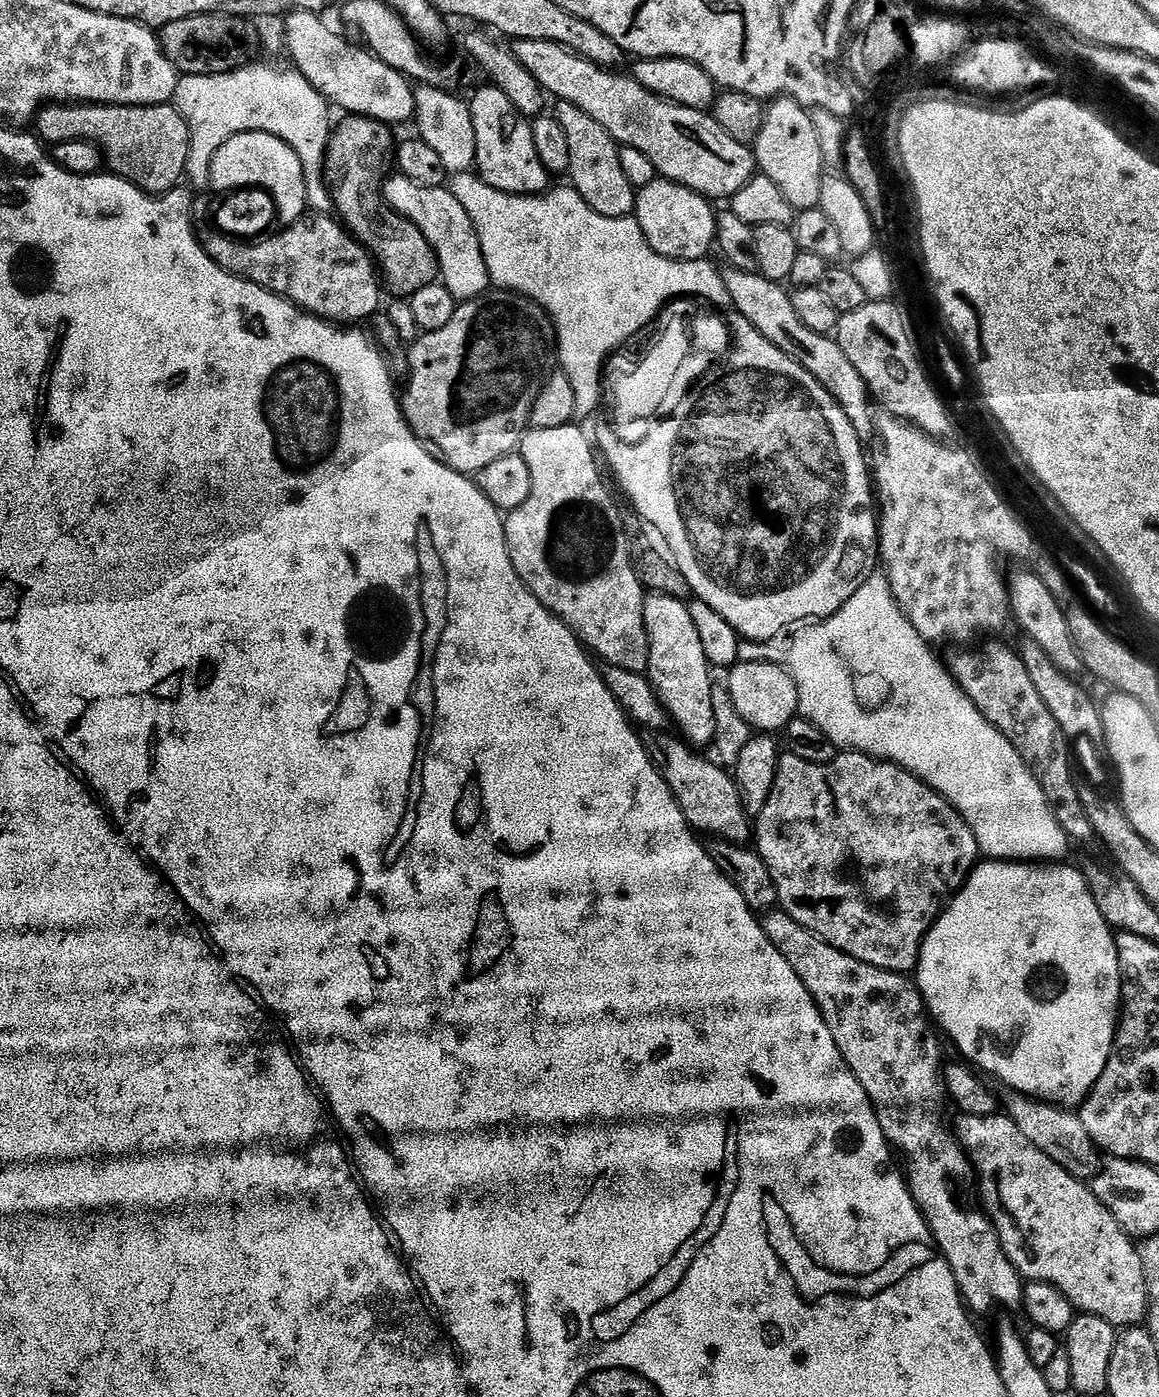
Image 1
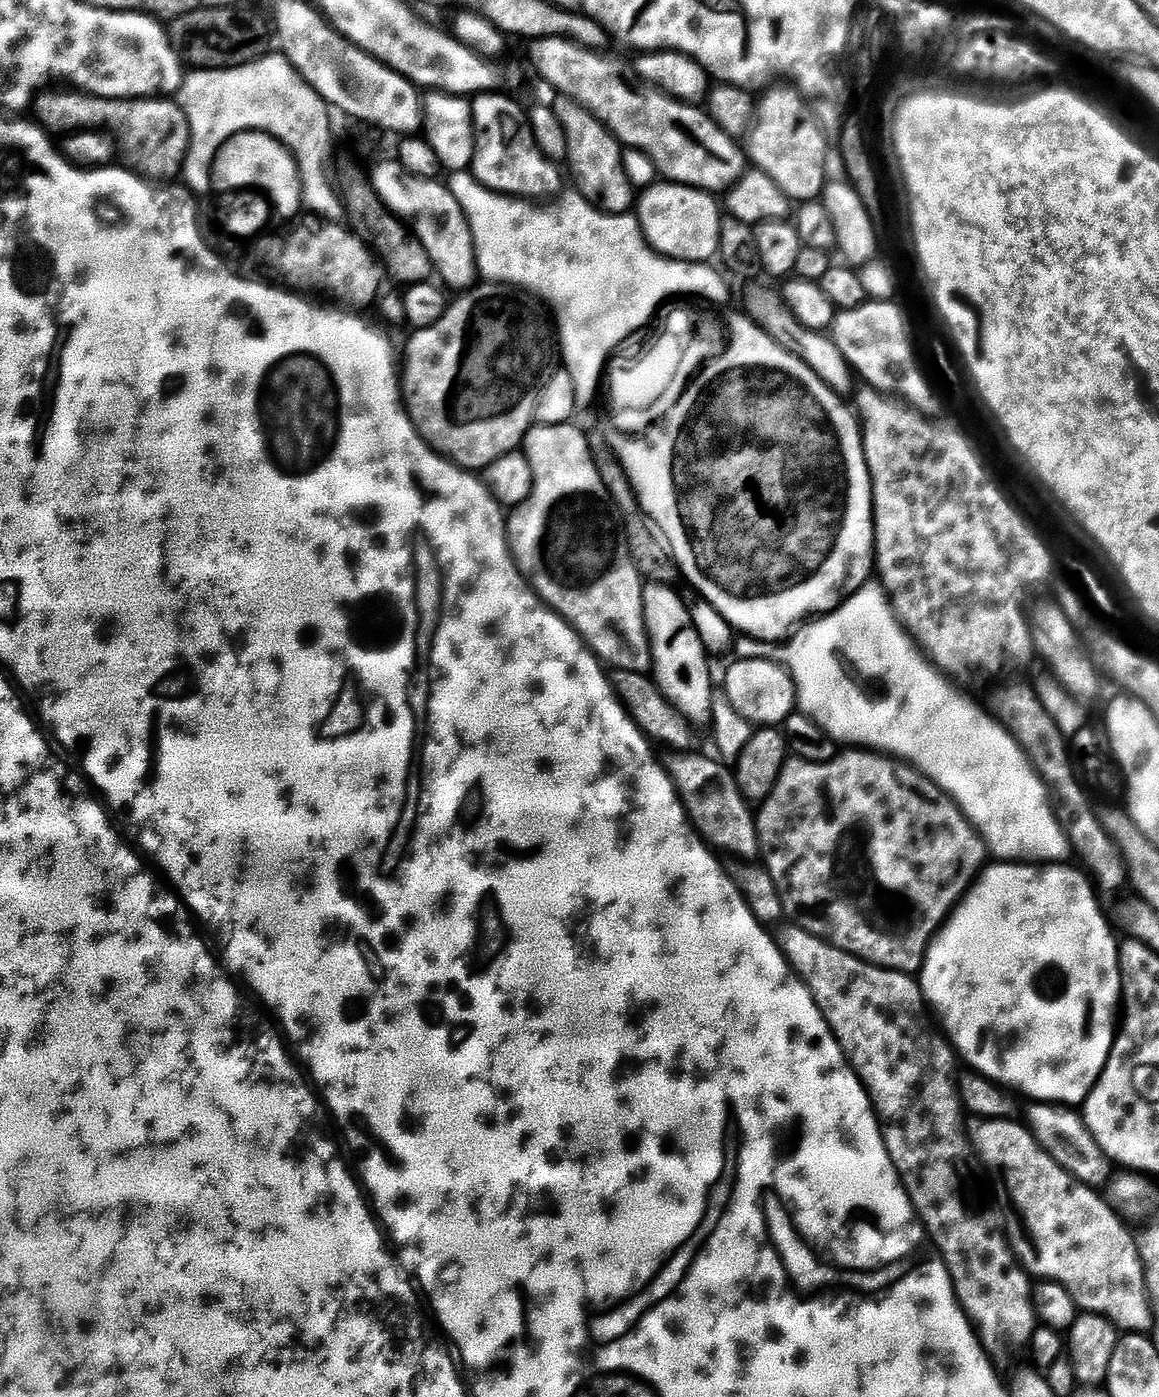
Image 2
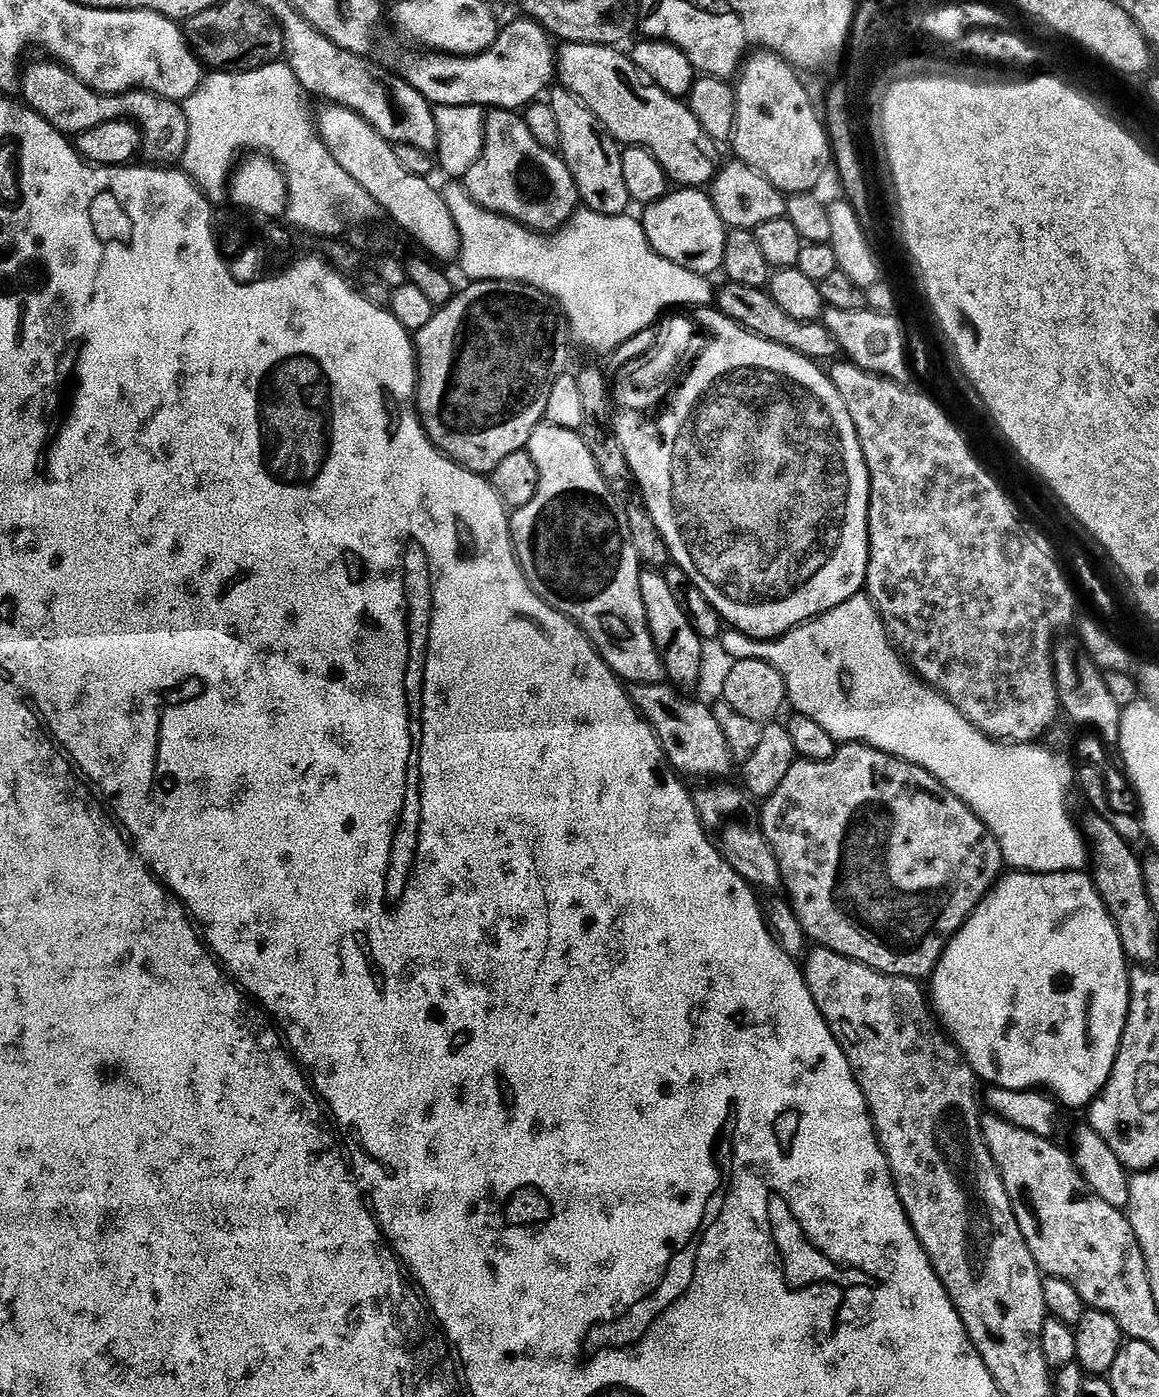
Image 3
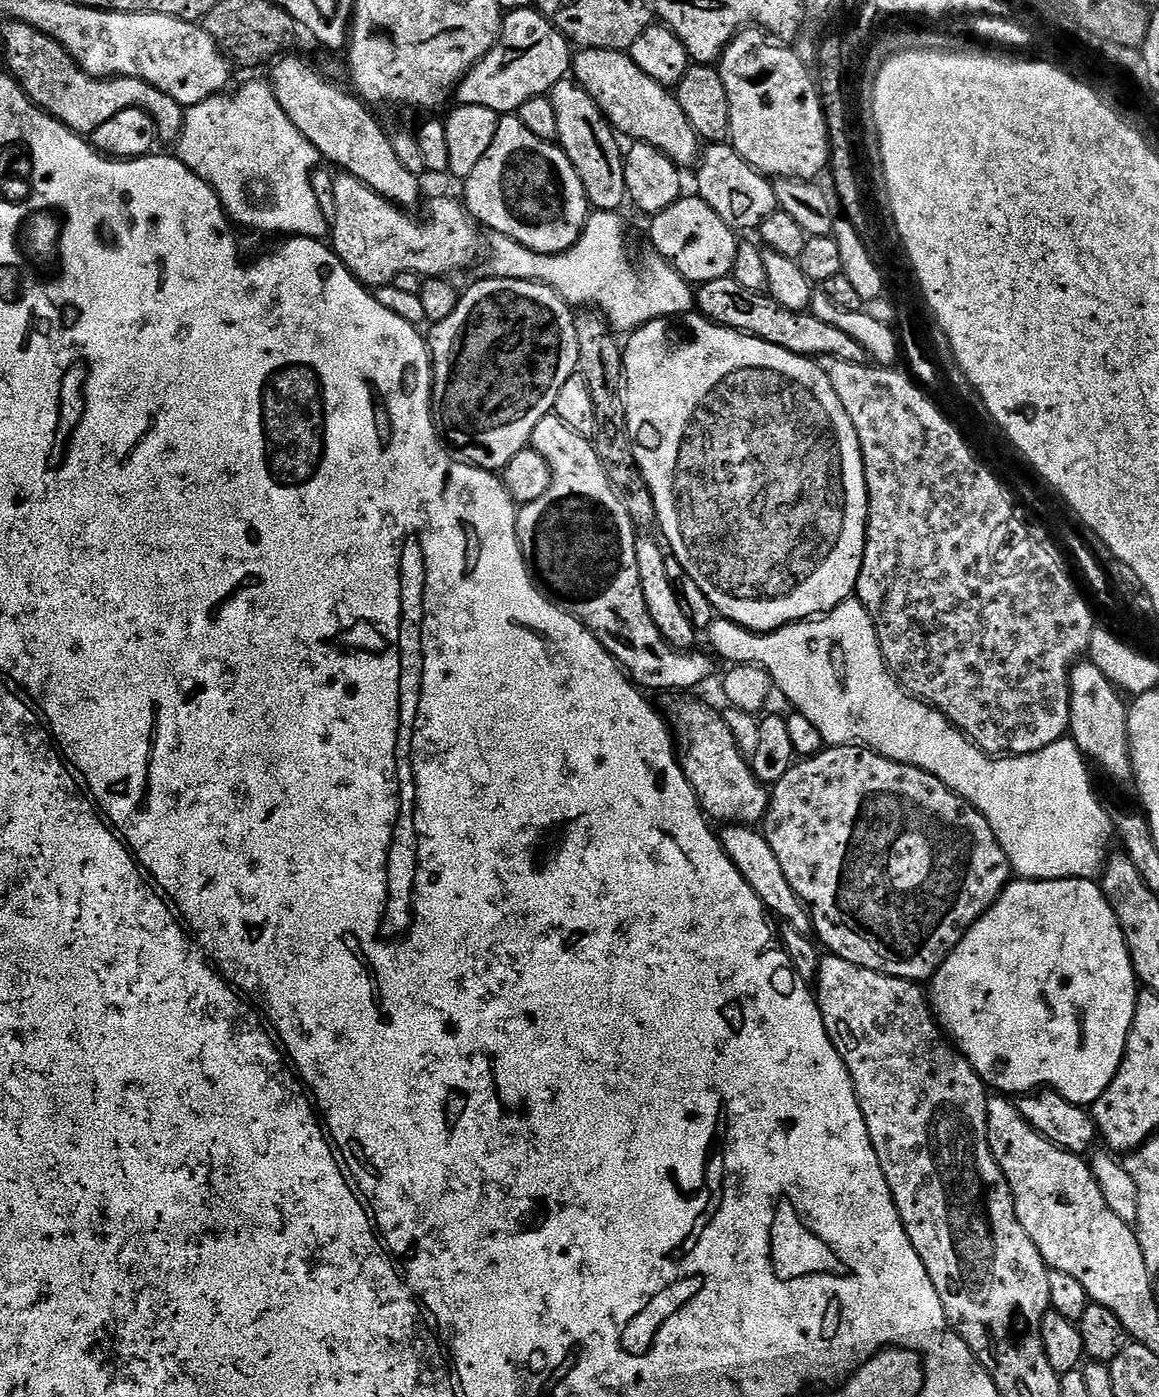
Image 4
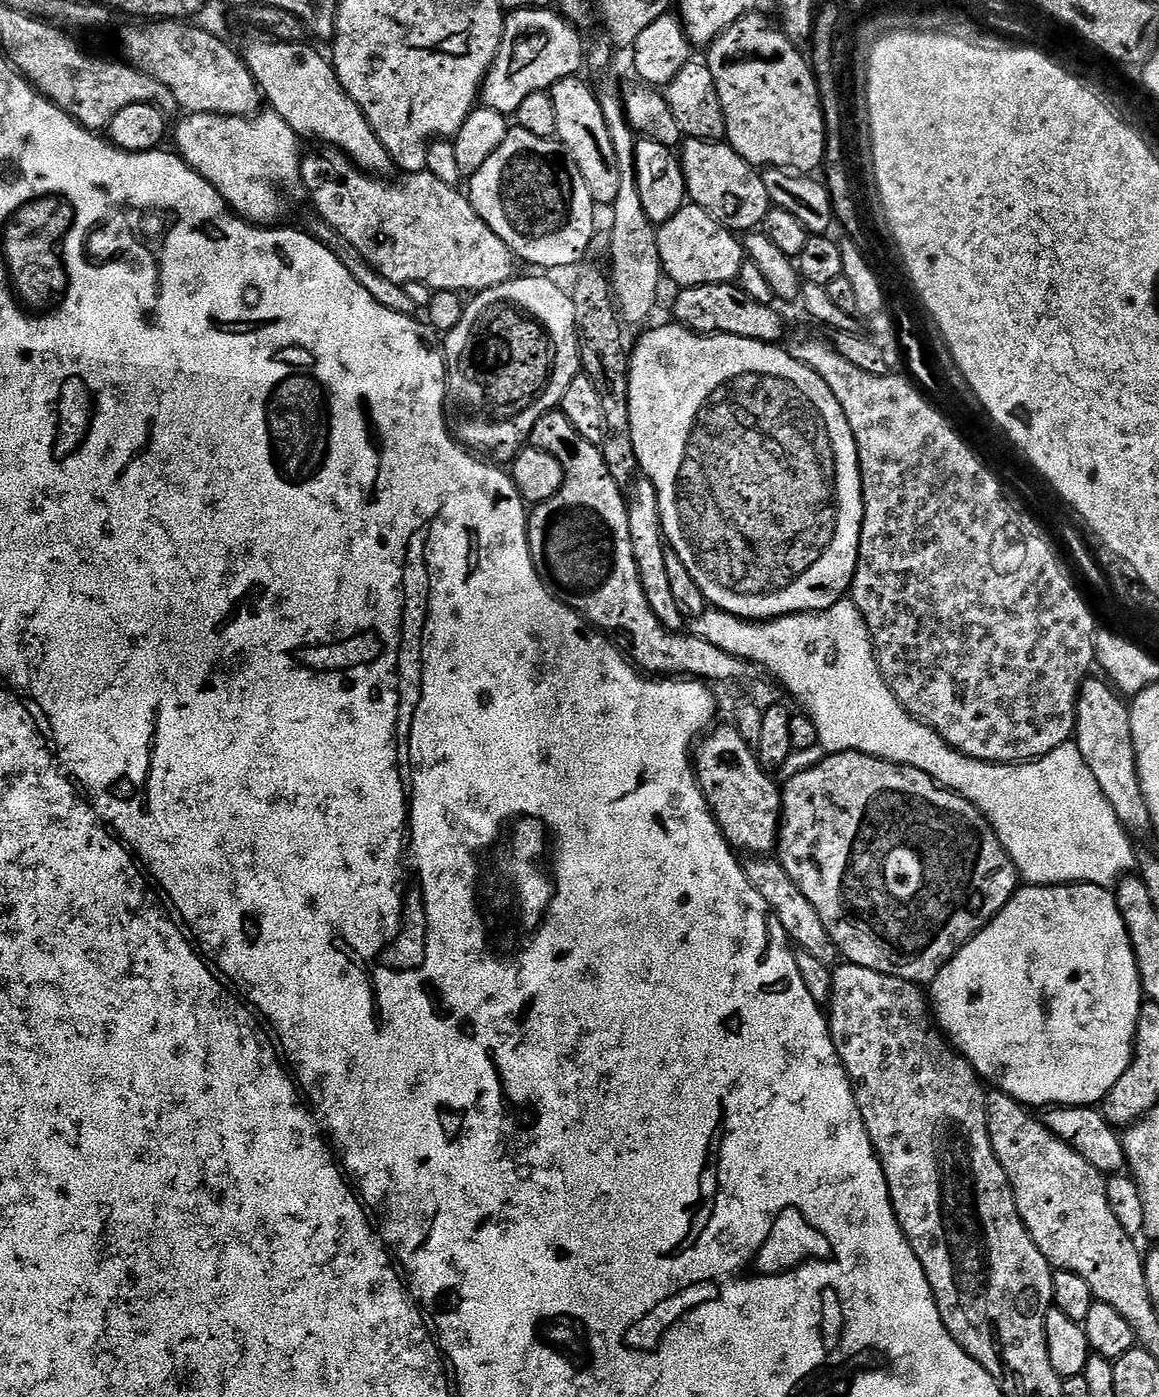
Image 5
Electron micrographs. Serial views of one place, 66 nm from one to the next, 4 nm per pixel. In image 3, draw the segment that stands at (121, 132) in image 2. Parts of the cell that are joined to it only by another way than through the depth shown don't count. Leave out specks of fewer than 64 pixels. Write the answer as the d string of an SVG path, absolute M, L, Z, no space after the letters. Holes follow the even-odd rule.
M51 59L25 63L20 74L19 95L32 112L37 112L50 126L60 128L68 134L79 134L111 120L130 120L140 127L144 136L143 155L149 156L156 166L172 166L180 162L186 150L188 124L183 107L175 100L155 96L153 92L133 90L121 92L119 96L106 96L96 92L72 73L72 69ZM60 108L64 108L64 124L60 121Z

